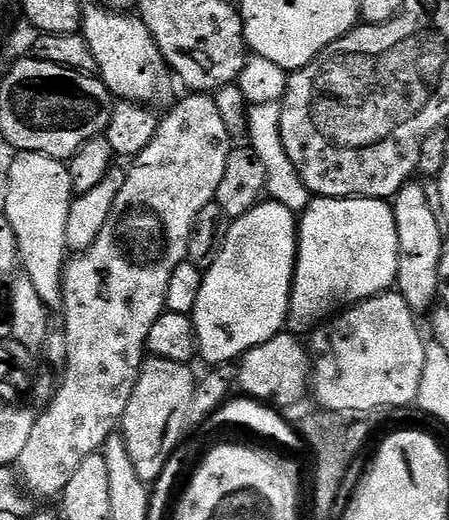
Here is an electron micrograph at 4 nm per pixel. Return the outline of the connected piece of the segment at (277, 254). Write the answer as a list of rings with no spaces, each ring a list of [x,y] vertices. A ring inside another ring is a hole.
[[[265,199],[246,214],[235,217],[227,225],[218,258],[203,273],[197,304],[191,313],[196,328],[196,351],[206,365],[231,365],[254,346],[262,346],[270,338],[281,335],[288,322],[288,303],[292,297],[292,277],[296,275],[298,216],[286,206]]]

